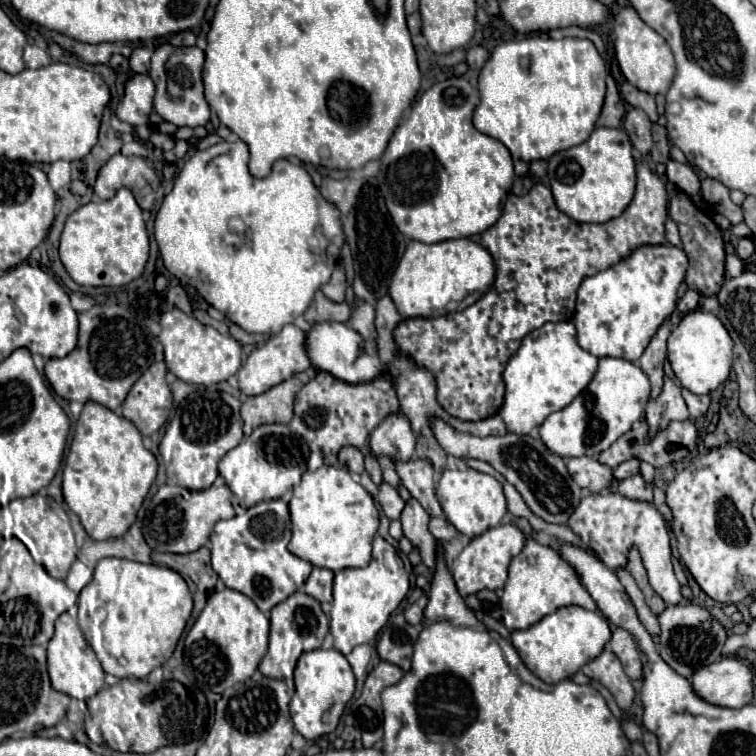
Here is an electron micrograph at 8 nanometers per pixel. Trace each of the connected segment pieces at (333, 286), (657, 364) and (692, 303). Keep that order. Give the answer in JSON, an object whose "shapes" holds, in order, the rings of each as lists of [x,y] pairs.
{"shapes":[[[[337,266],[331,274],[331,280],[327,284],[323,284],[321,290],[325,292],[325,296],[329,296],[329,300],[341,302],[341,300],[345,300],[345,284],[347,284],[345,282],[345,272],[343,272],[341,266]]],[[[665,322],[657,330],[657,334],[651,338],[651,342],[645,348],[643,356],[639,358],[639,368],[651,380],[651,400],[655,400],[661,394],[661,390],[663,390],[663,360],[665,360],[667,338],[669,338],[671,330],[673,330],[673,324]]],[[[687,290],[687,292],[685,292],[685,296],[679,300],[677,308],[679,308],[679,312],[681,312],[681,314],[689,314],[689,312],[693,312],[693,310],[697,310],[697,308],[699,308],[699,300],[701,300],[701,296],[699,296],[697,292]]]]}

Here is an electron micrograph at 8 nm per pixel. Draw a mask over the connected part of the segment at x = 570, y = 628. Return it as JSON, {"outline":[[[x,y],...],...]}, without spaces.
{"outline":[[[581,606],[559,608],[551,616],[545,616],[541,622],[537,622],[533,628],[511,632],[511,642],[517,648],[525,666],[533,674],[543,678],[543,682],[547,684],[557,684],[561,680],[571,678],[589,660],[595,660],[609,640],[611,628],[607,618],[599,612],[589,612]]]}

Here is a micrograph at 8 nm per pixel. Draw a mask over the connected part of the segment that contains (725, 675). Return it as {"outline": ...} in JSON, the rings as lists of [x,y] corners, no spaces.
{"outline":[[[735,656],[701,668],[693,674],[691,684],[703,700],[717,706],[741,708],[753,698],[753,670]]]}

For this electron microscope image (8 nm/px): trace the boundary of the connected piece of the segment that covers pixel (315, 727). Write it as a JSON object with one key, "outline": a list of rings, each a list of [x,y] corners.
{"outline":[[[311,650],[303,652],[293,672],[295,690],[289,704],[295,730],[307,740],[315,740],[337,728],[345,704],[355,692],[355,676],[347,658],[337,650]]]}

